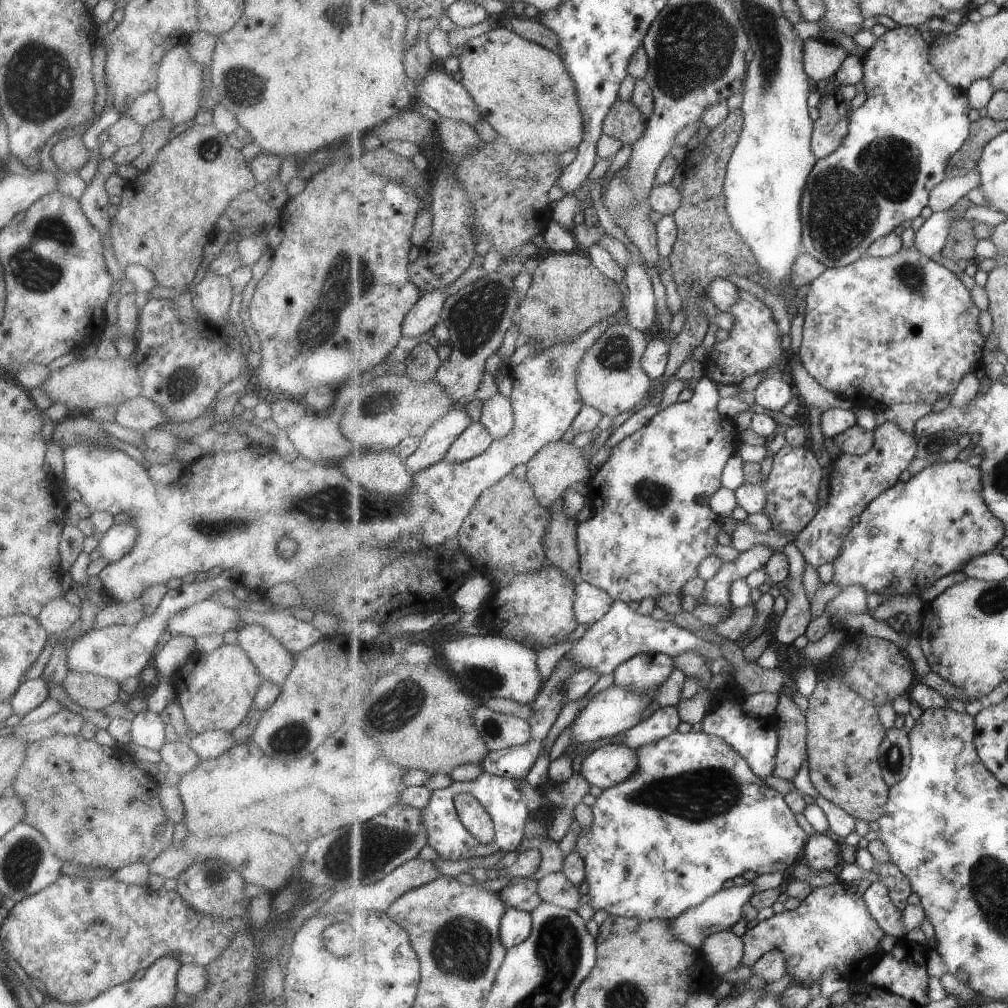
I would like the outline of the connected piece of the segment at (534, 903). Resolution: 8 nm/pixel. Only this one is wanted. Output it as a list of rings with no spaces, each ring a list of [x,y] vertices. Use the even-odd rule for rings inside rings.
[[[521,877],[519,881],[505,886],[500,891],[501,897],[510,908],[534,914],[535,910],[545,902],[539,889],[539,882],[530,877]]]

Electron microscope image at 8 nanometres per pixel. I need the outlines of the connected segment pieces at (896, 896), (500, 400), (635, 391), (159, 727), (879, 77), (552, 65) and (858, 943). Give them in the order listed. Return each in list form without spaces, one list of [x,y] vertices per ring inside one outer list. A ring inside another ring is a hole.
[[[878,861],[874,872],[876,871],[880,872],[879,880],[886,884],[898,908],[904,912],[910,905],[907,898],[915,892],[911,878],[893,861],[887,863]]]
[[[497,394],[485,402],[481,421],[493,434],[495,441],[510,436],[517,425],[513,402],[510,402],[506,396]]]
[[[619,323],[610,327],[579,364],[579,391],[585,404],[603,410],[612,418],[638,406],[655,383],[643,365],[650,343],[648,335],[636,327]]]
[[[147,709],[138,712],[131,720],[131,725],[131,740],[138,746],[159,751],[167,742],[164,733],[166,724],[153,710]]]
[[[906,25],[888,30],[864,57],[867,101],[853,111],[846,142],[834,154],[819,159],[803,196],[804,246],[828,268],[858,261],[879,238],[918,218],[931,204],[934,189],[947,179],[948,162],[971,137],[971,96],[940,74],[932,62],[931,48],[922,29]]]
[[[497,24],[494,29],[474,37],[466,44],[460,64],[463,83],[479,104],[485,120],[516,150],[533,155],[559,155],[568,150],[578,152],[586,138],[587,124],[577,82],[560,53],[525,39],[510,26]]]
[[[838,880],[834,884],[816,887],[806,900],[801,901],[801,905],[797,909],[786,911],[778,908],[771,919],[758,923],[743,935],[746,943],[743,964],[753,968],[765,954],[771,953],[773,950],[783,950],[784,954],[787,954],[790,974],[796,984],[808,988],[814,986],[816,982],[822,984],[826,974],[832,971],[842,972],[845,978],[851,982],[859,978],[866,980],[867,974],[875,969],[884,957],[882,938],[887,932],[870,912],[864,895],[858,896],[857,893],[850,890],[850,887],[851,885],[845,881]]]

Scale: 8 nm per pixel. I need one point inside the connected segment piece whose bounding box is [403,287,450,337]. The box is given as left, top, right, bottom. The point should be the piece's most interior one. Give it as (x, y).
(428, 311)

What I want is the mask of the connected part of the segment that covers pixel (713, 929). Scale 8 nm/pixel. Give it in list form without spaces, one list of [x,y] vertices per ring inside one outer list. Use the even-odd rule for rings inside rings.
[[[748,881],[748,884],[744,886],[734,885],[729,889],[722,889],[719,893],[708,898],[703,905],[690,909],[682,917],[673,919],[673,929],[679,939],[697,949],[702,948],[709,936],[731,929],[734,924],[738,924],[744,918],[744,904],[750,902],[750,898],[755,894],[754,892],[756,892],[756,888],[752,886],[752,881]]]

